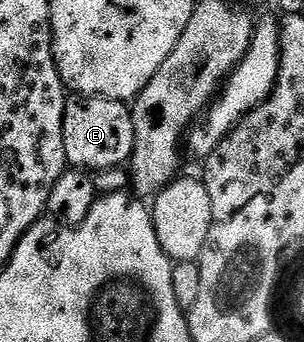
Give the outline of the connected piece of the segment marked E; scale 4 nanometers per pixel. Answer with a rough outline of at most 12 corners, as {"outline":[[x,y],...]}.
{"outline":[[73,94],[62,137],[73,168],[124,167],[134,149],[131,106]]}

